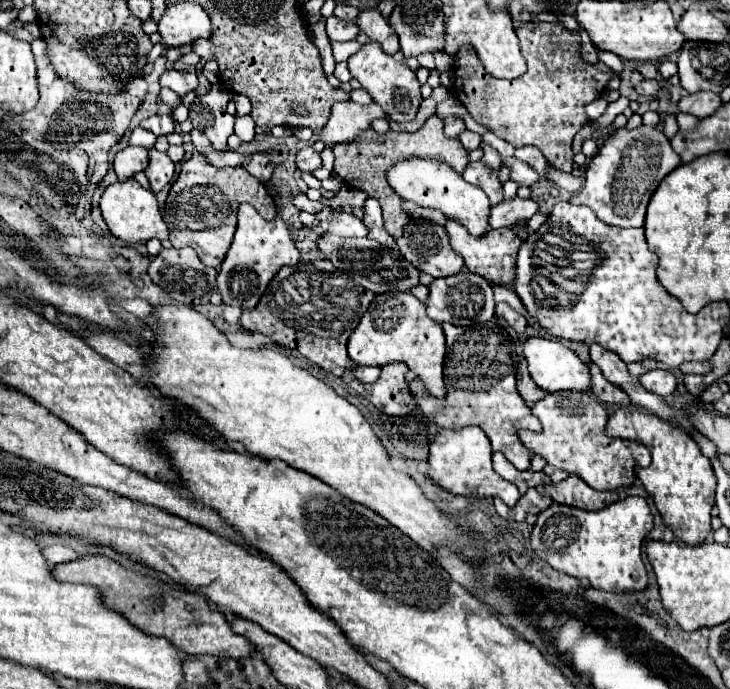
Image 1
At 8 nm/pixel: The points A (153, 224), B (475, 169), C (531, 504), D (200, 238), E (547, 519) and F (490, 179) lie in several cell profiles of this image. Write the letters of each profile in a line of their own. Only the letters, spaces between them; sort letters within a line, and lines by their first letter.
A
B F
C
D
E

